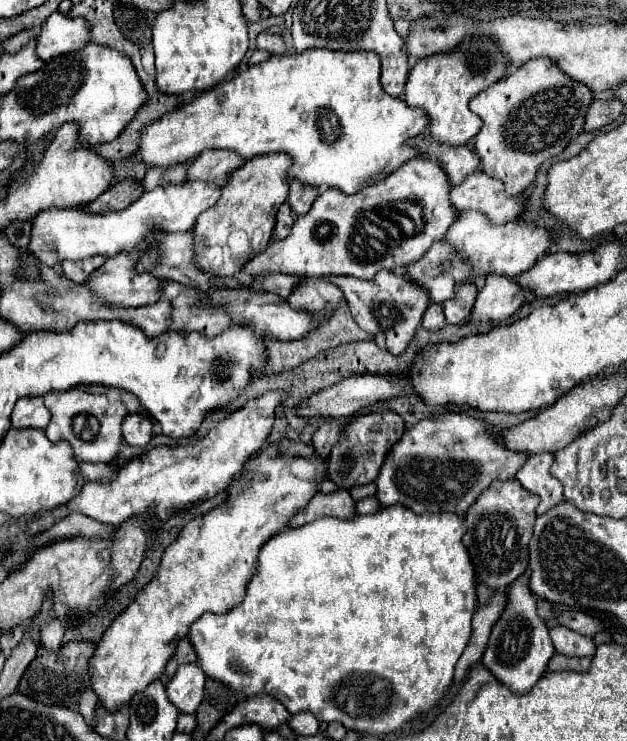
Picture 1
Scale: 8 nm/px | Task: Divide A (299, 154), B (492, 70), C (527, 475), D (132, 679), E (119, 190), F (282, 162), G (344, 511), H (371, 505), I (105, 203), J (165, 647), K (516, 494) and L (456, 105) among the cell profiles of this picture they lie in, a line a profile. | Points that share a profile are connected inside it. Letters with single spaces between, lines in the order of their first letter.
A
B L
C
D J
E I
F
G
H
K

